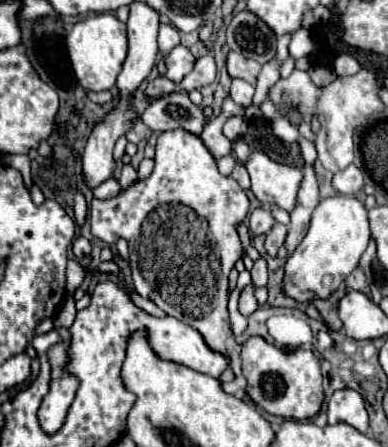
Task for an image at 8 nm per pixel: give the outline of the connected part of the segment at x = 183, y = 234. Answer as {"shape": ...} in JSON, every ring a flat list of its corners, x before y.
{"shape":[[183,129,161,133,155,147,155,169,149,179,137,181,115,199,93,199,89,221,91,233,101,241,117,241,119,237,129,243,129,265,135,289,151,299,167,315,197,329,211,351,225,353,225,341,231,337,227,299,229,299,229,271,239,261,243,247,235,231,235,223,247,217,249,199,233,177,223,177,209,149,197,135]]}

